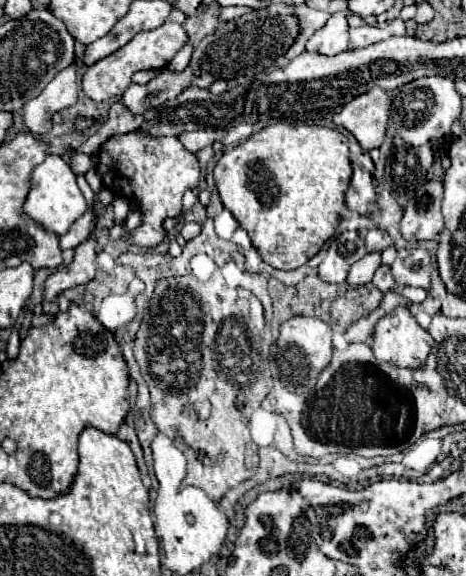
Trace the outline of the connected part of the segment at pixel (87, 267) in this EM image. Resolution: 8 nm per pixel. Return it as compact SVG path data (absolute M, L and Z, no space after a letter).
M87 239L75 249L75 257L67 267L59 267L49 279L45 281L43 297L45 301L55 301L65 289L83 285L95 277L95 241Z

